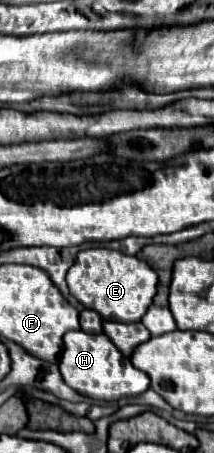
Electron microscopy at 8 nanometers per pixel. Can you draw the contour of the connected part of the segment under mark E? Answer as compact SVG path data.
M83 249L67 271L71 295L109 321L139 321L157 293L157 273L141 259L113 249Z

